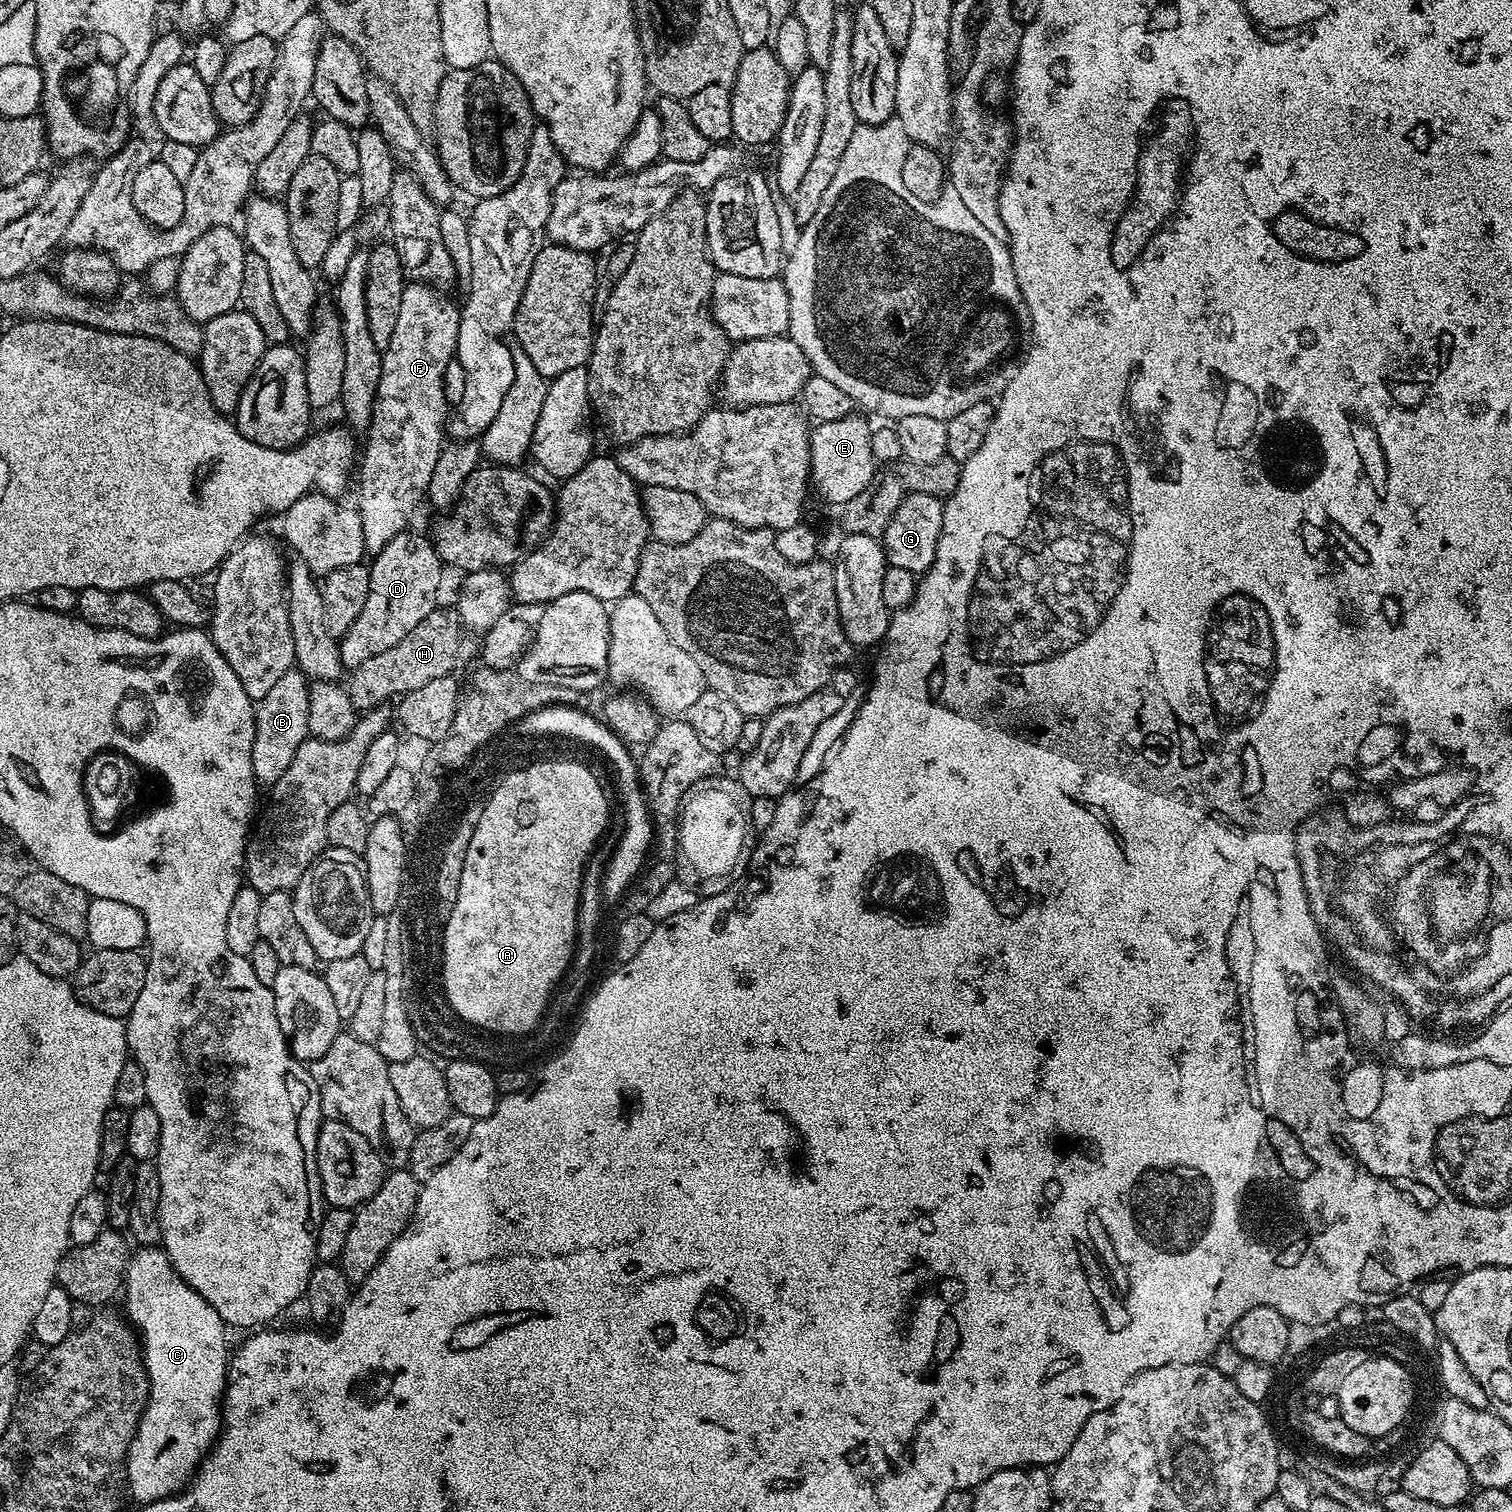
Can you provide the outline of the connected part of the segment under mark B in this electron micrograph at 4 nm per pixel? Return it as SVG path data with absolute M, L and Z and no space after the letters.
M293 668L266 693L256 704L256 729L254 730L254 746L252 747L252 765L257 785L271 786L286 774L286 766L294 762L294 754L298 754L298 746L309 739L308 719L310 718L310 702L308 689L310 681L299 668Z

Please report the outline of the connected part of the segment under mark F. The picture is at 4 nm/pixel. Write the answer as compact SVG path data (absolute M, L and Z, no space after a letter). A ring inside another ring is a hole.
M412 282L407 285L402 294L402 306L398 309L398 322L394 325L394 335L390 337L390 342L382 349L382 378L378 378L378 390L374 398L374 414L372 415L372 423L366 429L368 441L363 441L362 455L358 460L358 476L360 472L360 504L358 503L358 511L362 520L362 531L365 539L365 553L375 554L382 550L382 546L386 546L386 542L390 542L390 538L394 538L400 532L405 531L409 527L408 519L416 512L416 507L425 499L428 487L430 486L430 478L434 473L434 466L437 465L441 449L446 444L444 438L444 419L448 416L448 396L444 393L444 375L448 372L448 367L453 367L454 357L456 354L456 343L458 342L458 326L460 325L460 308L452 300L447 300L447 295L441 294L429 285L419 282Z

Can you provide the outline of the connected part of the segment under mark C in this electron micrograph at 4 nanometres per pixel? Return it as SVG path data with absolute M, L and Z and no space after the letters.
M144 1246L136 1251L131 1253L128 1268L124 1271L122 1300L124 1296L125 1309L123 1308L123 1311L127 1314L132 1326L139 1333L142 1333L142 1355L144 1358L144 1368L148 1372L148 1404L144 1407L144 1413L140 1415L136 1433L128 1447L128 1459L124 1461L124 1470L126 1473L127 1491L130 1493L130 1496L132 1491L132 1496L136 1499L135 1503L141 1505L153 1504L159 1500L165 1500L168 1496L174 1496L176 1493L184 1491L192 1477L196 1475L196 1469L200 1467L200 1461L208 1455L212 1445L215 1444L217 1436L222 1431L222 1401L224 1399L224 1386L228 1379L230 1347L228 1348L228 1340L224 1337L224 1331L226 1331L224 1319L216 1313L214 1306L210 1306L210 1302L206 1302L206 1298L202 1298L202 1294L198 1294L177 1274L170 1262L170 1258L164 1253L163 1247Z

